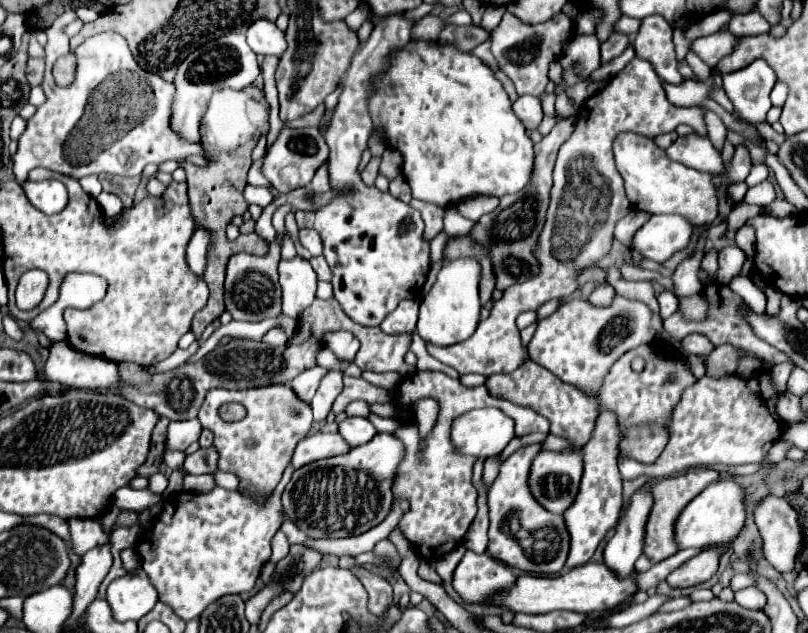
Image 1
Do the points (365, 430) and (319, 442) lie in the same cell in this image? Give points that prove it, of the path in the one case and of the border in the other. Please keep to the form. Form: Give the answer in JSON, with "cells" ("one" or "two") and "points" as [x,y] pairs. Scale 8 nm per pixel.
{"cells":"two","points":[[338,425],[339,434],[346,441],[348,441],[348,443],[352,447]]}

